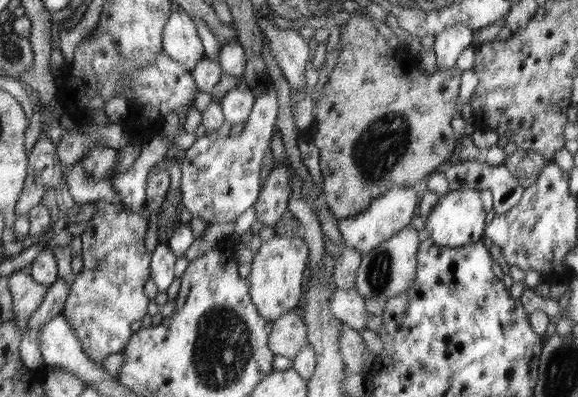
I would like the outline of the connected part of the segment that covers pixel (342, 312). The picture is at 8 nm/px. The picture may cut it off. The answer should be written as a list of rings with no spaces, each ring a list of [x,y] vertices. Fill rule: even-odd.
[[[334,286],[332,301],[330,301],[330,309],[342,323],[359,332],[365,329],[366,321],[370,319],[370,313],[366,309],[364,298],[358,294],[355,288],[340,289]]]

